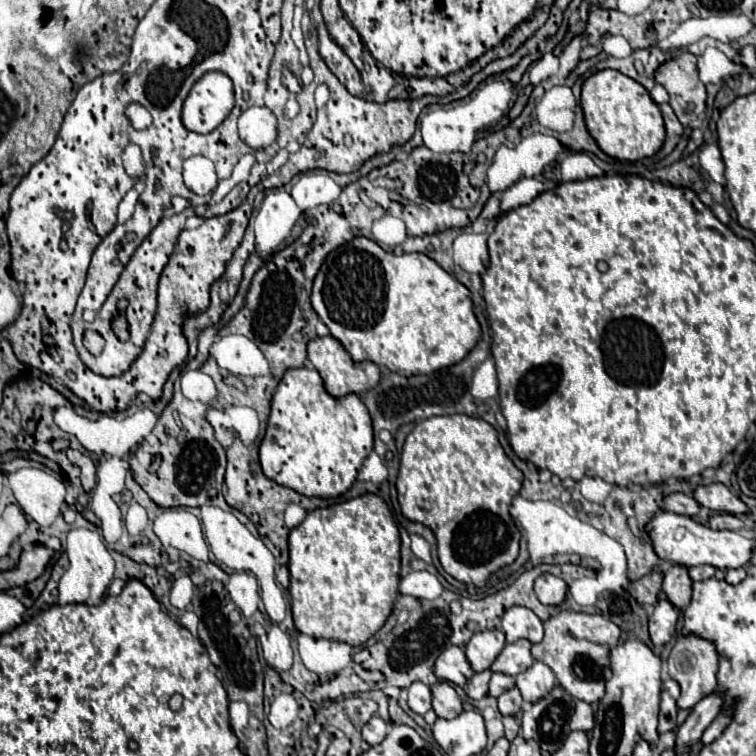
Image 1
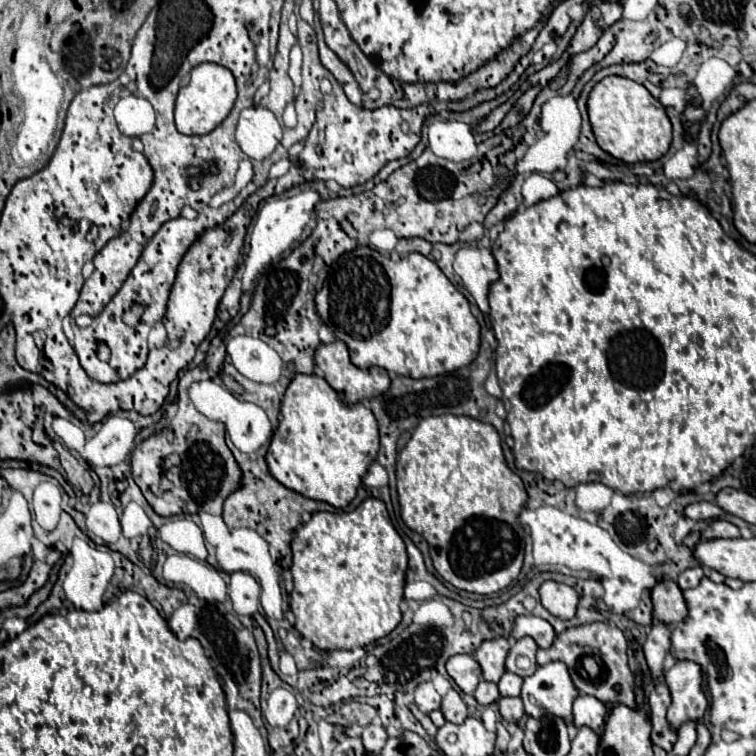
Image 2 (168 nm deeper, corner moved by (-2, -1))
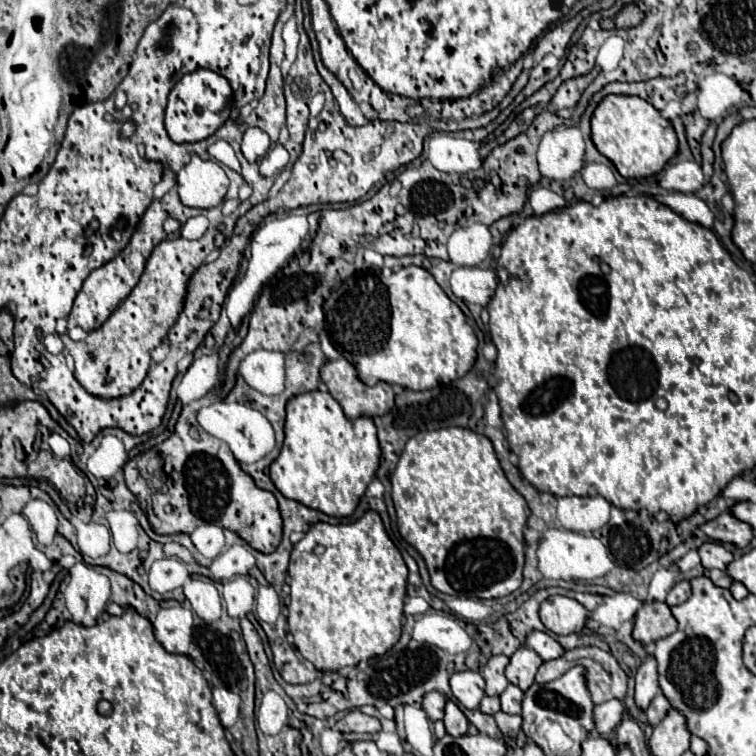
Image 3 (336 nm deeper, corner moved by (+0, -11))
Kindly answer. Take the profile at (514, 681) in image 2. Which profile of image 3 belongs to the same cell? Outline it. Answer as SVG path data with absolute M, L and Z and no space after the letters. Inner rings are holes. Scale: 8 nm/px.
M508 685L506 691L500 695L502 701L502 711L504 713L520 713L520 703L522 703L522 689L516 685Z

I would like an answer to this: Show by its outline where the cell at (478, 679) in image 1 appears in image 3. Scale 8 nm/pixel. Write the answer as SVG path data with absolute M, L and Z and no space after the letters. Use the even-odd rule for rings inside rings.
M484 697L482 703L480 703L480 711L486 713L486 715L494 715L500 711L500 699L498 697Z

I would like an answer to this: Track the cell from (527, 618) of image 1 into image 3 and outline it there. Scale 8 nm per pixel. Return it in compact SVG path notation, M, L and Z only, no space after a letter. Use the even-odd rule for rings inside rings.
M532 631L526 641L524 641L530 649L534 649L544 661L550 661L550 659L558 659L564 649L560 647L560 643L556 639L552 639L548 633L544 631Z

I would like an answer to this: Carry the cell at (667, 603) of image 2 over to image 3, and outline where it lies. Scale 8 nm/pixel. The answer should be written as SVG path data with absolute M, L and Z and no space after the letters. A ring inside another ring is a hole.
M664 601L644 603L636 613L634 639L648 645L650 641L658 641L662 637L672 635L678 629L678 621L674 619L670 607Z

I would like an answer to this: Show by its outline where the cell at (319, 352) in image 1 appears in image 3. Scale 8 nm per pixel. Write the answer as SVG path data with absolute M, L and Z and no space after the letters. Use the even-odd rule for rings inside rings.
M344 357L326 361L320 369L320 377L326 383L330 395L342 405L348 419L384 415L394 407L394 391L388 383L376 383L374 387L364 385L356 377L356 369Z

